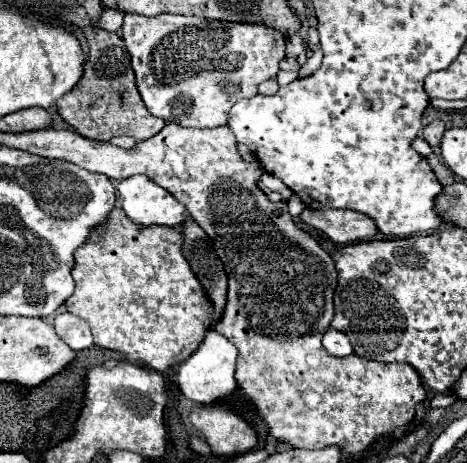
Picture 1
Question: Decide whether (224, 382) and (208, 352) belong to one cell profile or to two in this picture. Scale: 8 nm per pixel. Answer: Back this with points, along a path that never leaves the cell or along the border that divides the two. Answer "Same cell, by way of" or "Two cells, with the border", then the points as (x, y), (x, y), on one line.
Same cell, by way of (217, 367)

